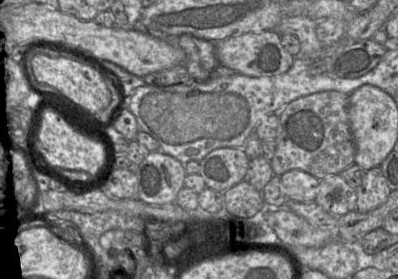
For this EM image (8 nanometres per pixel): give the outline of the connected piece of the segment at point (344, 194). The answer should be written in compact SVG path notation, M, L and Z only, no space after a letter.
M338 174L320 180L314 202L327 213L340 217L356 210L356 200L356 189Z

